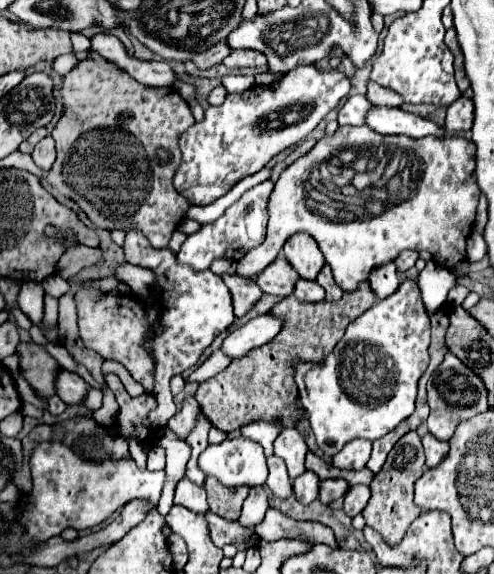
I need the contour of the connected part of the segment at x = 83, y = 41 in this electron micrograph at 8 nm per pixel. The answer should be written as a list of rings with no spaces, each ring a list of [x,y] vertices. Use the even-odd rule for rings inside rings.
[[[71,33],[71,41],[73,41],[73,51],[75,53],[91,49],[91,41],[85,35],[81,35],[81,33]]]

